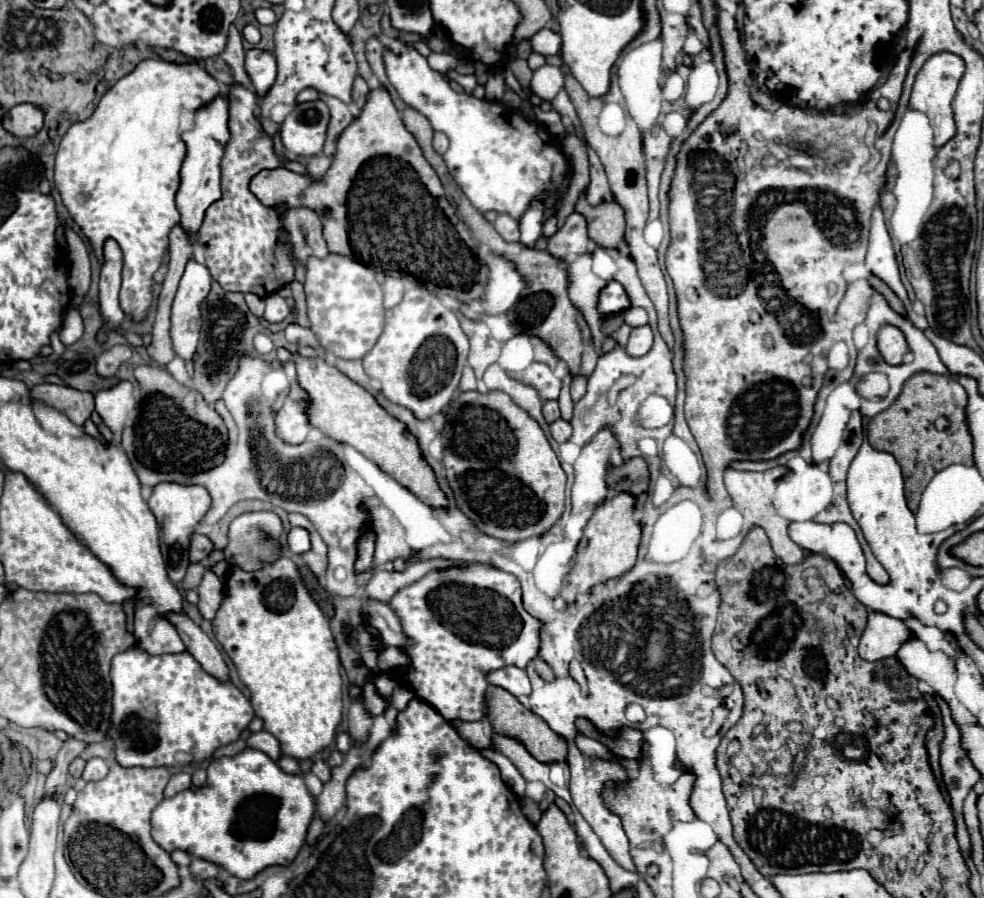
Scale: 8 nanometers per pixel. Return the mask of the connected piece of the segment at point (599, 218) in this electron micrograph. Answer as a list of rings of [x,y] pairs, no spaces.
[[[582,193],[576,203],[576,211],[586,217],[588,235],[598,245],[616,247],[622,241],[626,219],[624,219],[624,209],[616,201],[600,203],[598,207],[590,207],[586,201],[586,195]]]

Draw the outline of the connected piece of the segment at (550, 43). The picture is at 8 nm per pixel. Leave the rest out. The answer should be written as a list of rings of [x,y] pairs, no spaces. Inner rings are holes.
[[[540,29],[532,37],[532,49],[544,57],[558,55],[562,49],[562,37],[560,37],[560,33],[554,33],[550,29]]]

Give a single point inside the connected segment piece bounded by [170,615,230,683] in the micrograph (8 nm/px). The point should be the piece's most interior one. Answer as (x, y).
(199, 646)

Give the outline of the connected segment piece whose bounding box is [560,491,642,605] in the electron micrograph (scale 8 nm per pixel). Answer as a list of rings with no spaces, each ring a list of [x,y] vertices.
[[[622,491],[616,497],[606,499],[604,503],[600,503],[594,509],[594,515],[590,517],[588,525],[584,527],[584,535],[582,535],[580,545],[578,545],[578,555],[576,555],[574,569],[566,577],[566,585],[560,591],[562,599],[568,605],[574,603],[578,593],[584,593],[598,583],[604,583],[612,577],[622,575],[624,571],[628,571],[636,563],[638,545],[640,545],[640,537],[642,537],[642,527],[634,519],[634,505],[636,505],[636,495]]]

